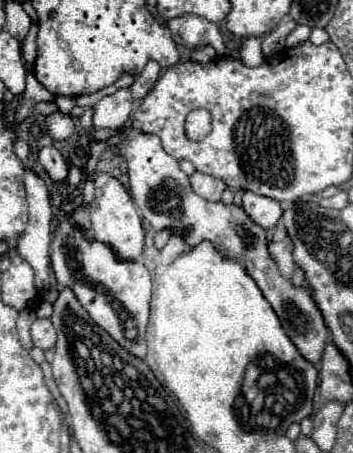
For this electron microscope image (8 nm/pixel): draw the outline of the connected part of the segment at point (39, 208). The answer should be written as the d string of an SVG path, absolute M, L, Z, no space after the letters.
M25 172L25 190L27 190L27 204L29 204L29 224L25 232L17 238L17 254L35 270L35 288L39 294L49 290L51 272L49 272L49 244L51 244L51 198L47 184L35 172Z

